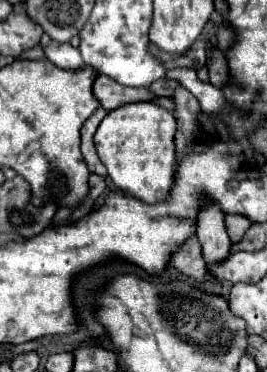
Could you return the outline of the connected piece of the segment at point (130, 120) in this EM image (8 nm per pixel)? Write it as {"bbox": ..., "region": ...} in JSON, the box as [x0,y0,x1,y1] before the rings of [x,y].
{"bbox":[95,101,177,205],"region":[[[151,101],[131,103],[115,111],[109,111],[101,125],[97,127],[95,147],[115,187],[149,205],[167,201],[173,185],[175,129],[177,129],[175,117]]]}

